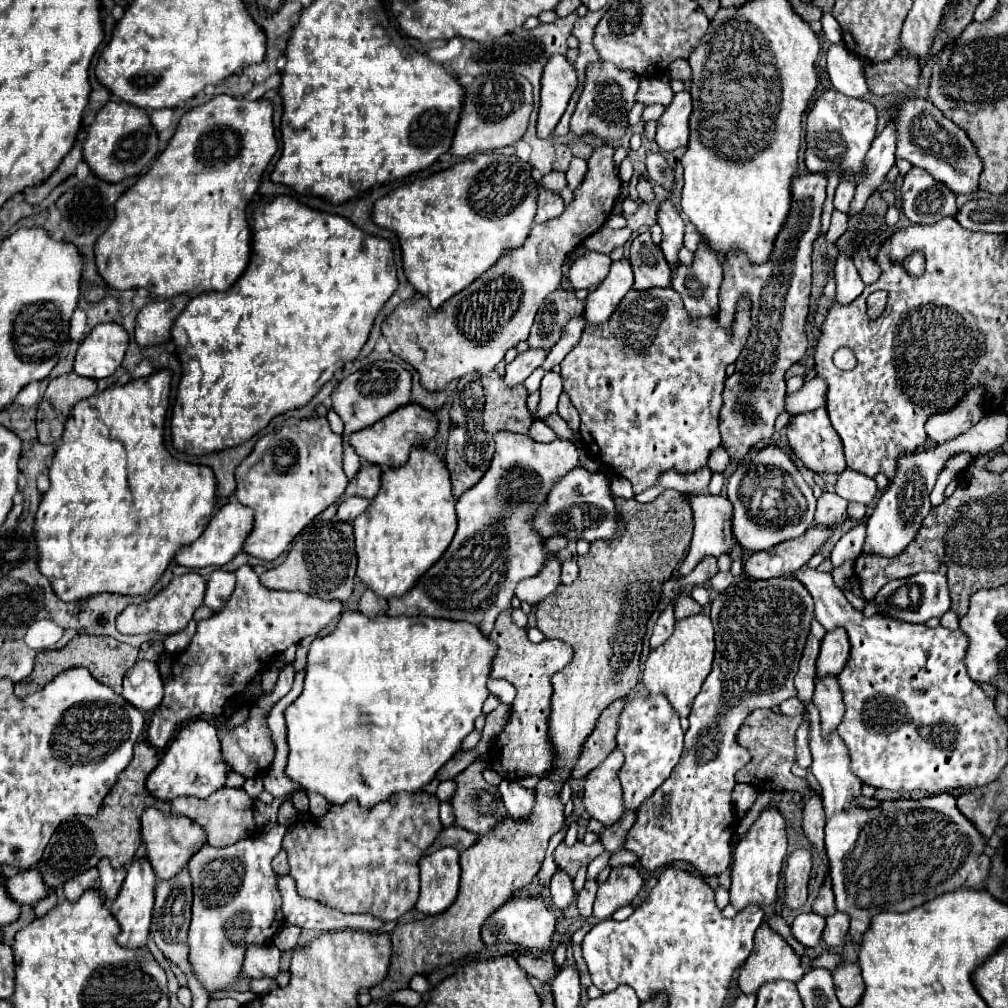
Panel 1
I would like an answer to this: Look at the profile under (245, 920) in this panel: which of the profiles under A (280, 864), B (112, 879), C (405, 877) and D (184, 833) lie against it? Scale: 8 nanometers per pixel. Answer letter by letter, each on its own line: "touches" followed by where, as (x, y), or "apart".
A: touches (271, 862)
B: apart
C: touches (284, 837)
D: touches (194, 853)

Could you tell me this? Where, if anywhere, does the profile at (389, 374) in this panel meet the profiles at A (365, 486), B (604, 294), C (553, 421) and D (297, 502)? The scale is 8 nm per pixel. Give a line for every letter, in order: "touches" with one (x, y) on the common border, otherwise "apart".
A: touches (357, 472)
B: apart
C: apart
D: touches (342, 459)

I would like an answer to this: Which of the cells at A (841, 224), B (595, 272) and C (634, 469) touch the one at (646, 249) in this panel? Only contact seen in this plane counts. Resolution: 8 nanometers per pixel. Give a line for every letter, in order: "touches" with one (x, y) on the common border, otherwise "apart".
A: apart
B: apart
C: touches (651, 287)

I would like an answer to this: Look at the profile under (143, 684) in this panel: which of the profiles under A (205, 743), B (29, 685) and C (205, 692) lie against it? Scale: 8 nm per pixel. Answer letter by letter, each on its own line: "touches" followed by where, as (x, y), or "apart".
A: apart
B: touches (125, 674)
C: touches (162, 697)

